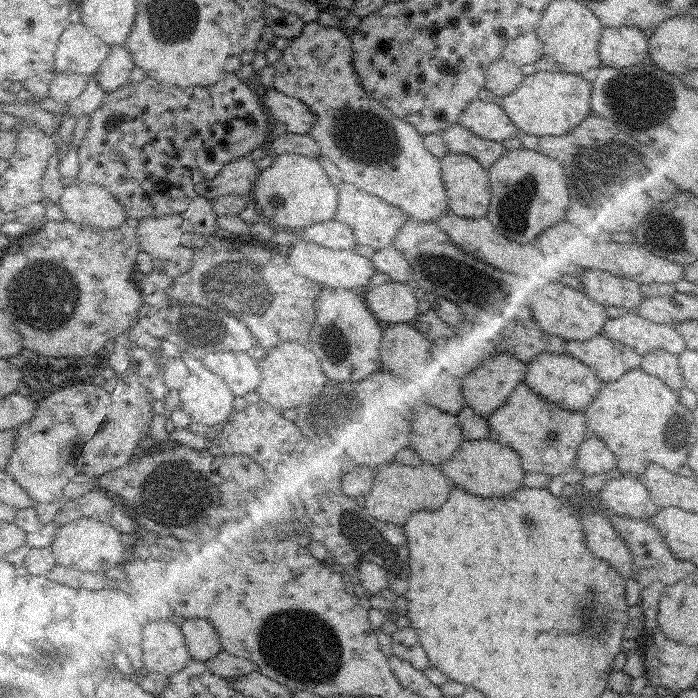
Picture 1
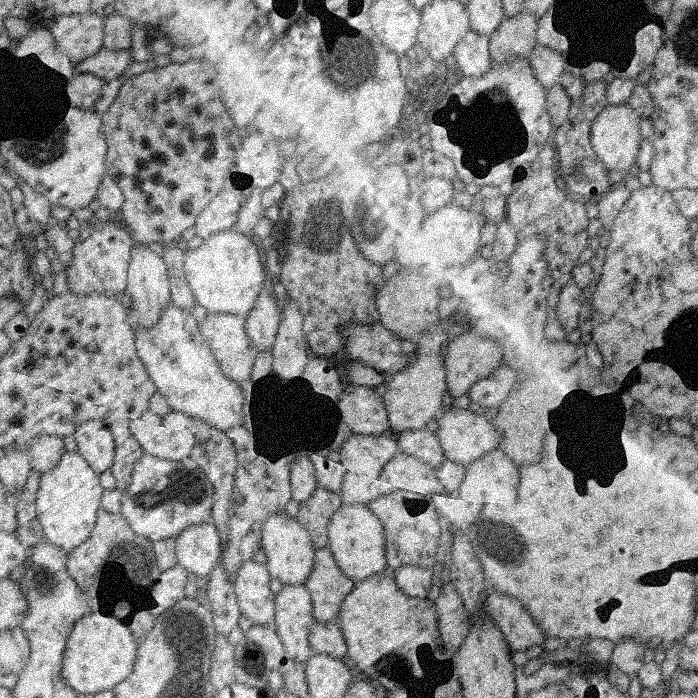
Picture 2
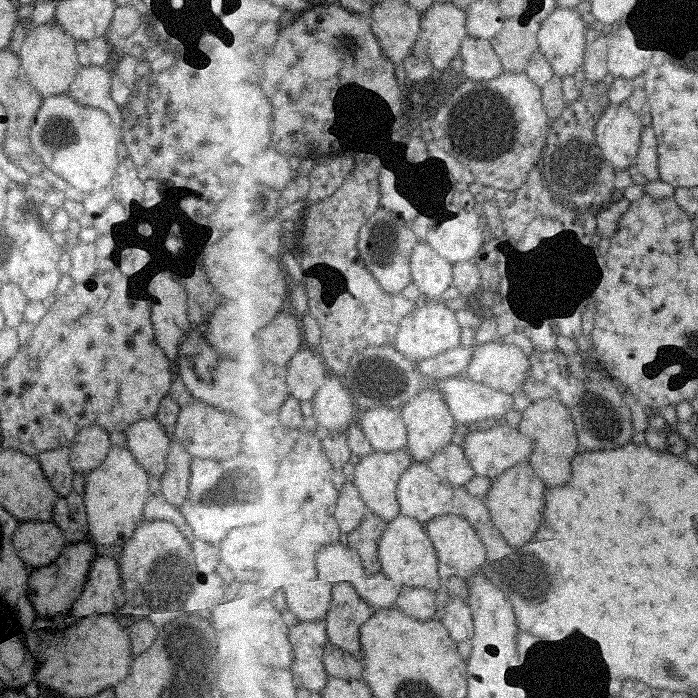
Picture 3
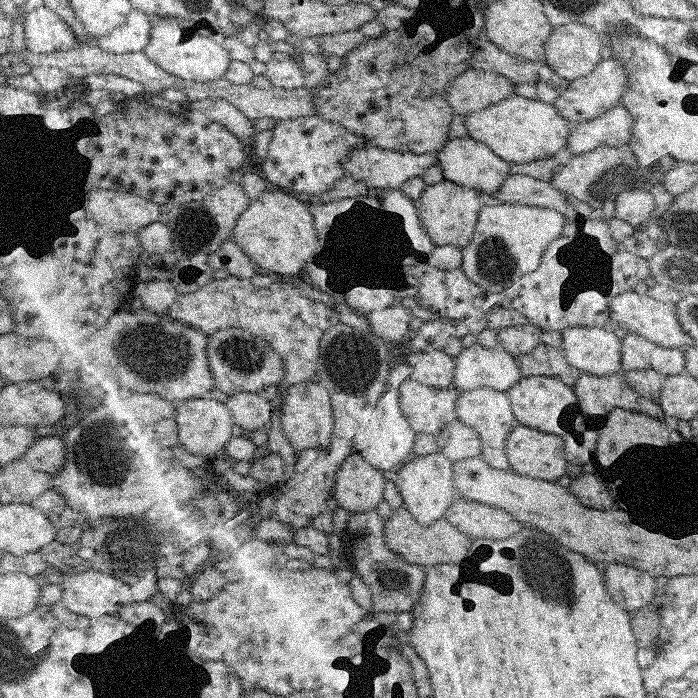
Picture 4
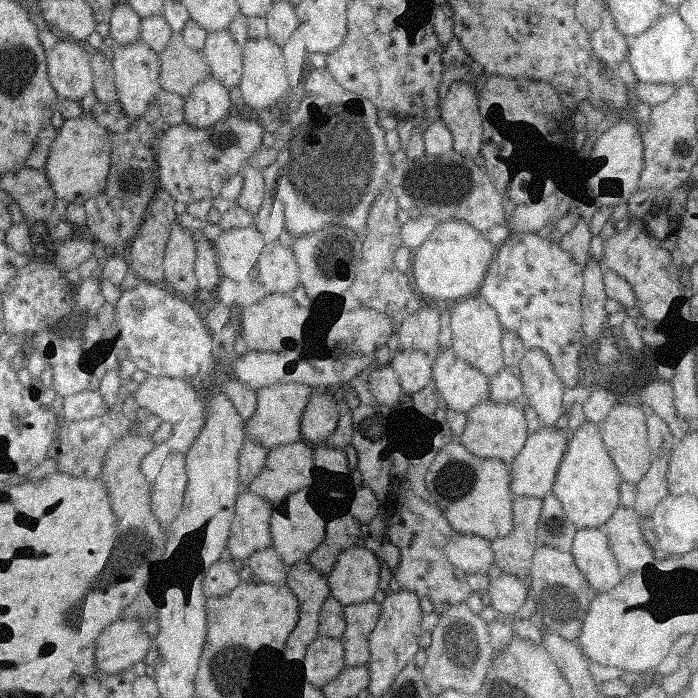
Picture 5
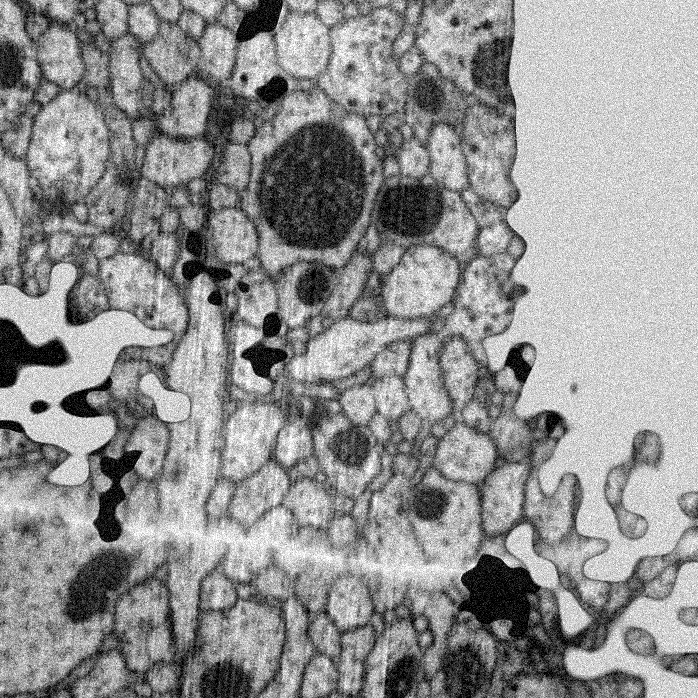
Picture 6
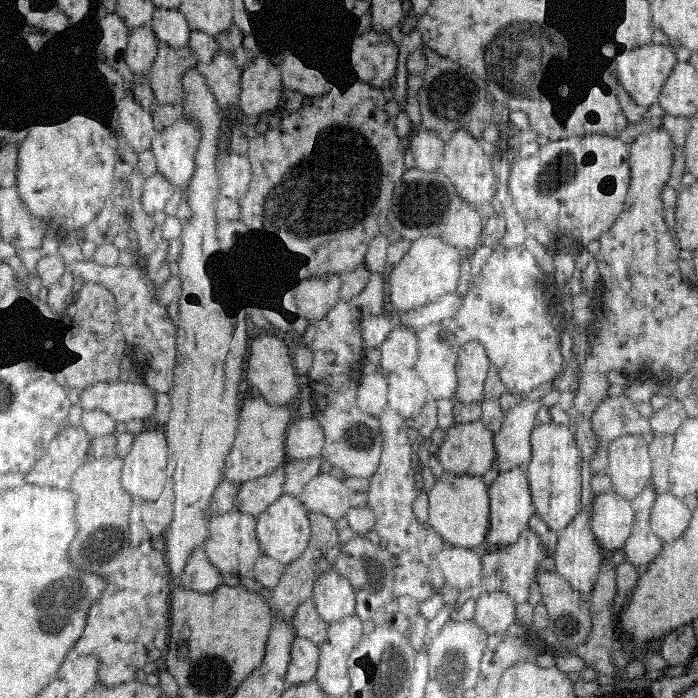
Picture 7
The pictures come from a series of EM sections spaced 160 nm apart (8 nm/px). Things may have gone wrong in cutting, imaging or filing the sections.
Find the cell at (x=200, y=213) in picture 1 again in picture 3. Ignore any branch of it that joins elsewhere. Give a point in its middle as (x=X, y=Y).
(x=271, y=168)

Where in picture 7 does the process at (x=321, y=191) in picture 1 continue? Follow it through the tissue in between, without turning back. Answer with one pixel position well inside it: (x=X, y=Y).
(x=433, y=267)

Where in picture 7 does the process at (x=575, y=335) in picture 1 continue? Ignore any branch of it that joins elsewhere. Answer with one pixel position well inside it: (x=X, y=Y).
(x=334, y=596)

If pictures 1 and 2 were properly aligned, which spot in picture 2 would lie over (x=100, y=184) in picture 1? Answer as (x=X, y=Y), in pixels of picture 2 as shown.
(x=211, y=82)

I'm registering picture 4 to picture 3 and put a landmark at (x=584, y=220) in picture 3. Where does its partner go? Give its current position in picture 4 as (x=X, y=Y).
(x=207, y=546)

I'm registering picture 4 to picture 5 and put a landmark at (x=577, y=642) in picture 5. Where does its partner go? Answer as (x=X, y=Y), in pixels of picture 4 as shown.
(x=693, y=151)

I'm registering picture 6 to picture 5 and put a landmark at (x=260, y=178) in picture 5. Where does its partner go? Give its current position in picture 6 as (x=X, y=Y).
(x=255, y=157)

